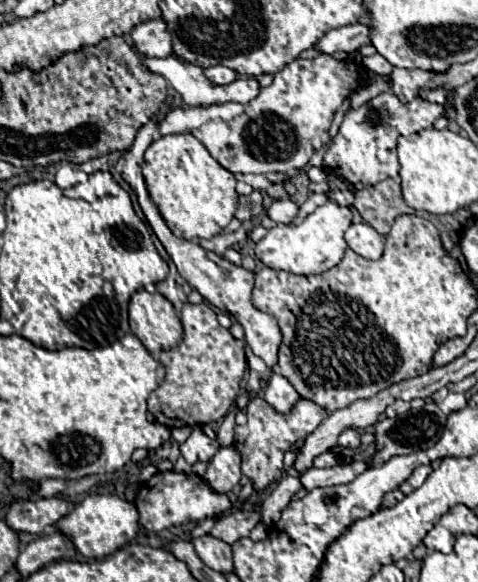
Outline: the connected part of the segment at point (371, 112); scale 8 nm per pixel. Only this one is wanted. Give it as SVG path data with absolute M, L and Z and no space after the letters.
M380 93L378 97L366 101L360 109L350 109L344 115L344 121L340 125L338 135L332 139L332 147L324 155L324 167L332 175L342 177L342 179L350 181L352 185L354 185L354 181L364 183L364 185L376 185L378 181L384 181L388 177L390 179L398 179L398 171L400 171L400 163L398 163L398 157L396 157L398 137L400 135L410 135L410 133L418 131L418 127L420 129L426 129L426 123L432 127L432 123L444 113L444 107L442 105L436 105L436 103L430 103L430 101L422 101L420 97L416 101L424 103L424 107L422 109L414 109L414 105L410 105L412 109L406 109L404 105L400 105L400 101L392 93Z

